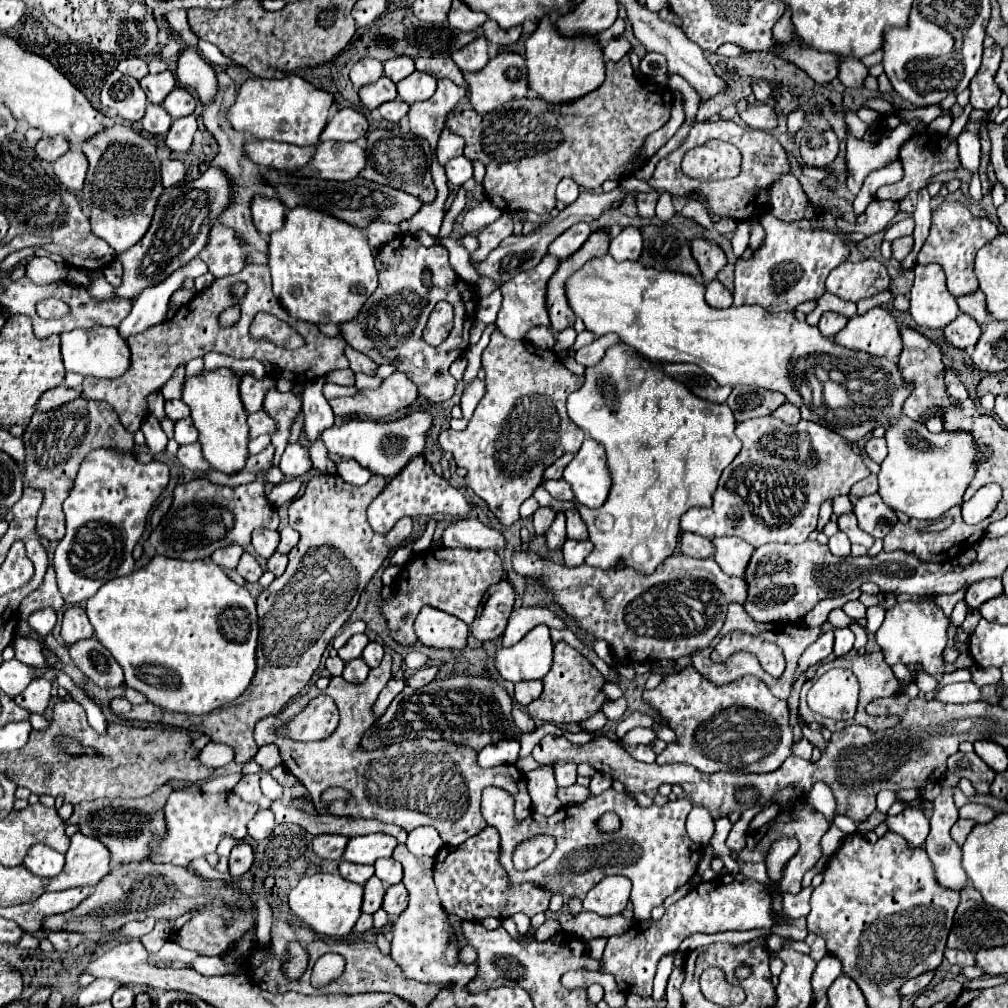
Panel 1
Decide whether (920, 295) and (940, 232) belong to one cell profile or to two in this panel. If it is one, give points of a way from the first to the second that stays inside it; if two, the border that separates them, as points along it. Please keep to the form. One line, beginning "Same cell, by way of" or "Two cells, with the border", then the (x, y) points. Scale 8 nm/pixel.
Two cells, with the border (918, 263), (921, 265), (932, 263), (941, 265), (945, 273), (948, 291), (956, 298)

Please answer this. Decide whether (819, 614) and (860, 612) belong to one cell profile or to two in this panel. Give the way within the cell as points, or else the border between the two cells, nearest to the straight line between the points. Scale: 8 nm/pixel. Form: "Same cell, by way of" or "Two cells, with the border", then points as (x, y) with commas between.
Two cells, with the border (842, 608), (847, 602), (859, 599)

